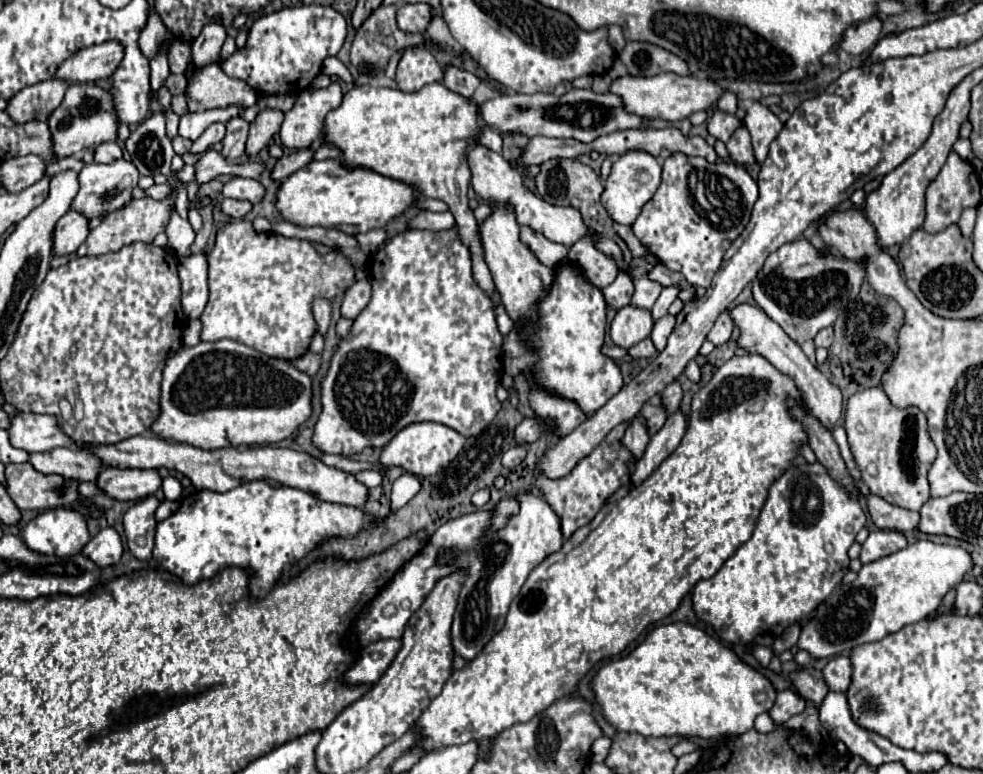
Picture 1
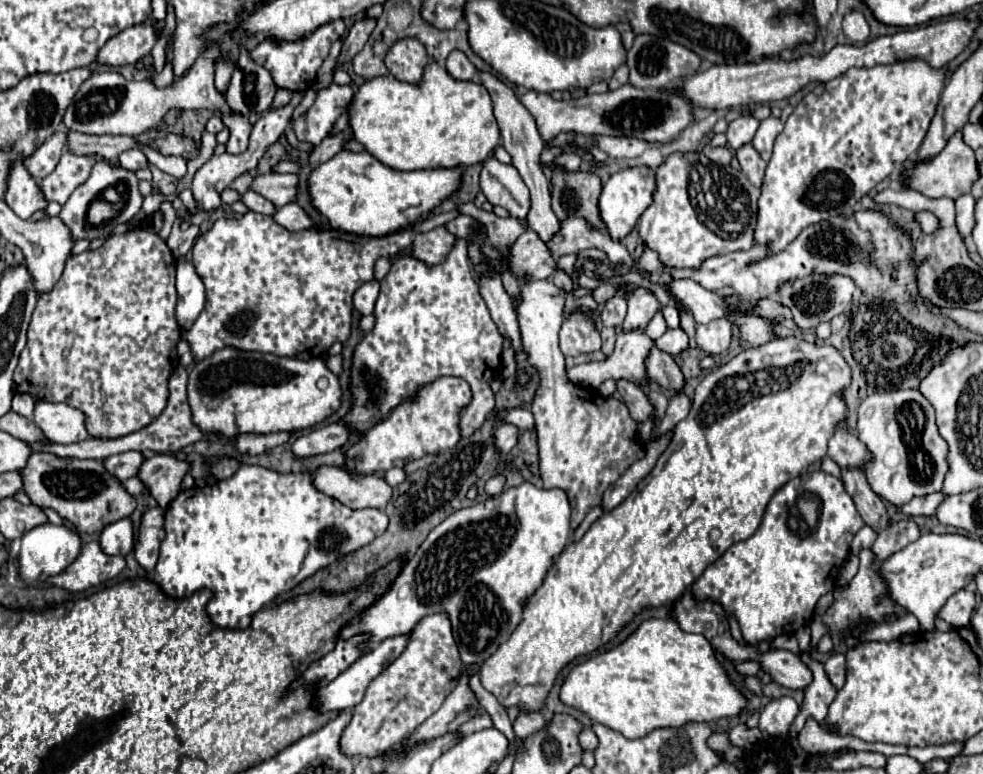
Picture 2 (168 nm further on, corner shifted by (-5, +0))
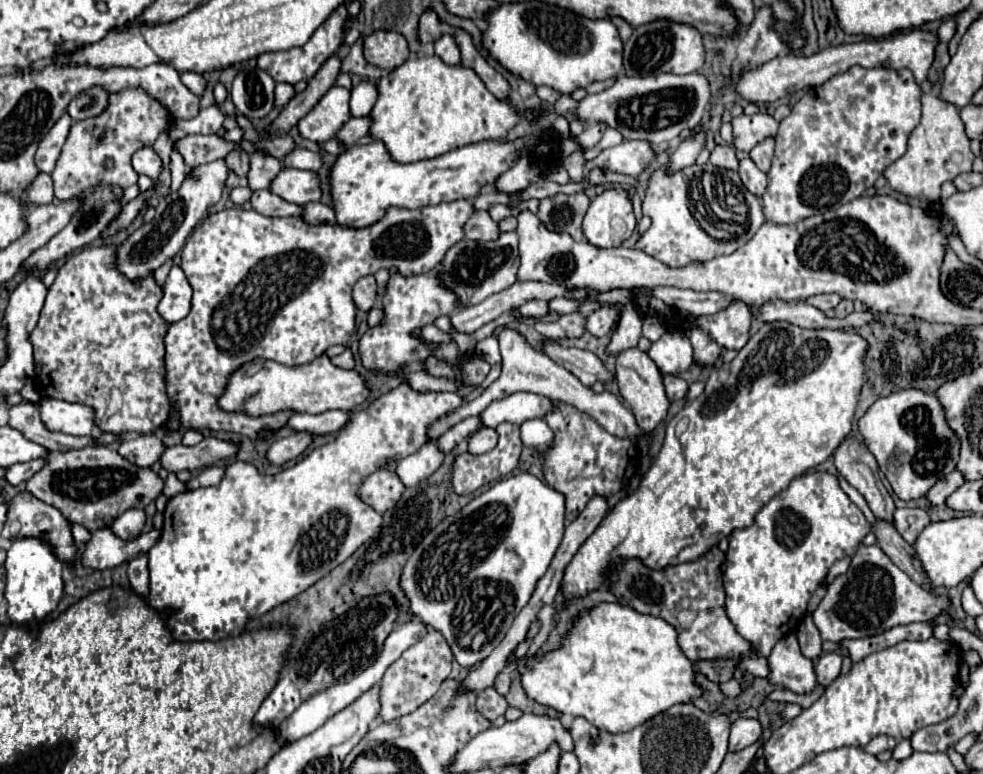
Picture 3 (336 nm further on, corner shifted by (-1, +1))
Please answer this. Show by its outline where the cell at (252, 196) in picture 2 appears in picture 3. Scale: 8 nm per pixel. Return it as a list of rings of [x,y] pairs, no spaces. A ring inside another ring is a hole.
[[[257,190],[251,196],[251,206],[263,216],[299,216],[301,206],[285,202],[283,198],[271,194],[269,190]]]

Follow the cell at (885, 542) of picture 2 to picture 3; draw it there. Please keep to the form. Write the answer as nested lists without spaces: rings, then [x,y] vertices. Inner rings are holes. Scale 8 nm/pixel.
[[[899,508],[893,514],[893,524],[907,544],[913,544],[919,532],[929,524],[929,514],[921,508]]]

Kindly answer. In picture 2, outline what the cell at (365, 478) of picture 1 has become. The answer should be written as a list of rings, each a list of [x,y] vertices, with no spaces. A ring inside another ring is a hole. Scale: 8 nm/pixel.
[[[393,467],[393,469],[389,469],[389,471],[385,473],[385,481],[387,481],[391,487],[403,483],[405,479],[407,479],[407,473],[405,473],[403,467]]]

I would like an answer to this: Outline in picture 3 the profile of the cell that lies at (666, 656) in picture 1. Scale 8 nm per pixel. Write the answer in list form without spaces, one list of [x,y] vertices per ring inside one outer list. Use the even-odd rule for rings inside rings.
[[[599,604],[595,610],[583,614],[569,632],[569,638],[563,640],[561,650],[549,652],[543,658],[521,658],[517,672],[521,674],[527,696],[535,702],[551,706],[561,714],[583,716],[599,730],[611,734],[629,732],[675,704],[691,704],[703,696],[703,688],[695,680],[693,662],[683,654],[677,642],[677,630],[663,622],[663,618],[639,614],[621,604]]]

